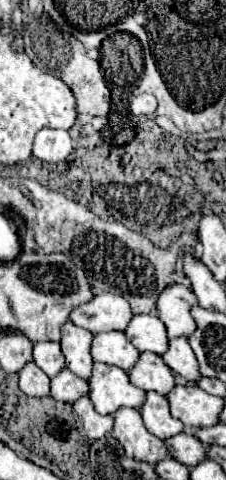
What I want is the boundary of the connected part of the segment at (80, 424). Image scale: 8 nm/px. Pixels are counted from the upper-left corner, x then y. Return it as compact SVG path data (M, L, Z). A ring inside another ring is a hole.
M79 398L73 404L75 410L75 422L77 422L77 430L91 440L99 440L103 436L107 436L113 430L113 416L103 416L99 412L95 412L93 404L89 398Z

